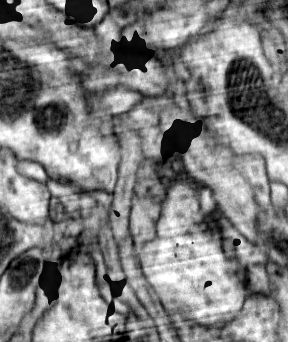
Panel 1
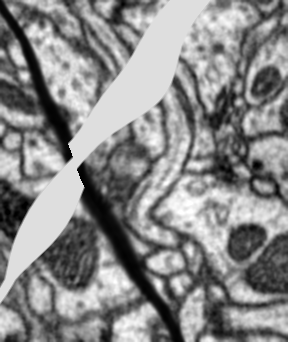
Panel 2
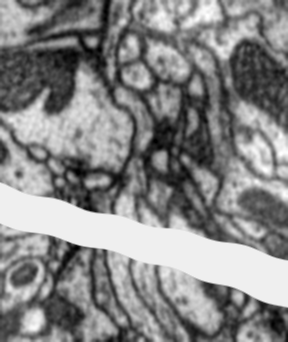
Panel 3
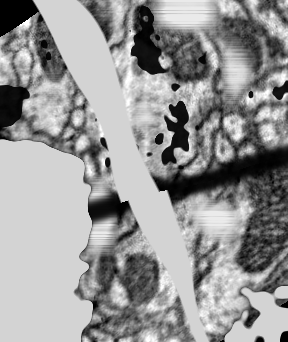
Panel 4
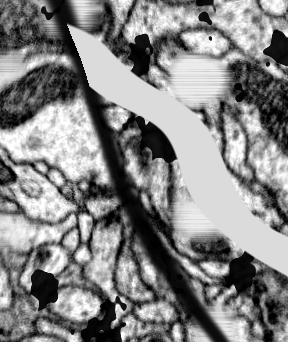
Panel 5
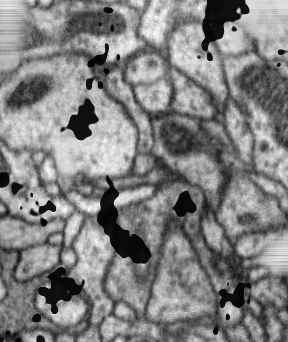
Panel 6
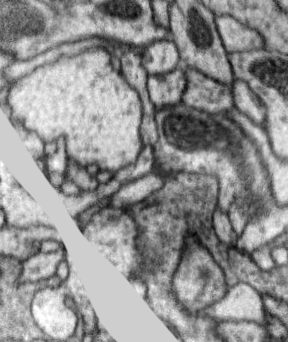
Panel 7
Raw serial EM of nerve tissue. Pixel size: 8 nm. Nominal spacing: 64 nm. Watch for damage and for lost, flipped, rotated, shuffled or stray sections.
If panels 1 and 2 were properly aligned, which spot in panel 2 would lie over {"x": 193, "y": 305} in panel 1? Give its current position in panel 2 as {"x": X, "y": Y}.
{"x": 55, "y": 35}

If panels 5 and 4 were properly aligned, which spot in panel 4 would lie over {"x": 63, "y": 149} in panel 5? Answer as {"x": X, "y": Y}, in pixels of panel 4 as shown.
{"x": 144, "y": 95}

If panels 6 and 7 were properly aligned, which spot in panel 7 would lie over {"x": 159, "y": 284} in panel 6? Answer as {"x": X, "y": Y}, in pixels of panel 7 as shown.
{"x": 175, "y": 273}

